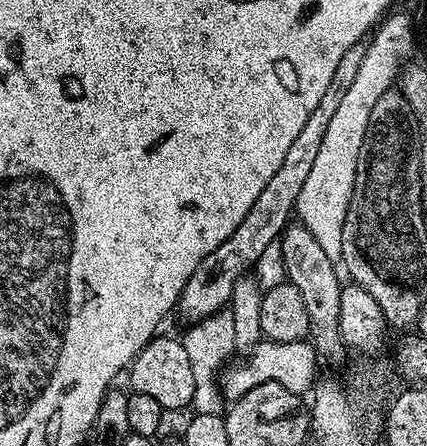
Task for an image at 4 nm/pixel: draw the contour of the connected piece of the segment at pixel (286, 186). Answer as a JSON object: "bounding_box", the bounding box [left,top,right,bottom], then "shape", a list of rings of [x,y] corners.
{"bounding_box":[178,44,365,323],"shape":[[[363,44],[350,47],[346,55],[338,63],[338,68],[334,71],[334,79],[330,87],[326,87],[326,95],[322,95],[322,103],[314,107],[314,115],[306,119],[302,127],[302,132],[294,139],[294,144],[288,149],[287,154],[282,158],[282,164],[278,167],[278,172],[270,178],[270,183],[266,183],[266,188],[262,190],[262,195],[254,199],[254,207],[250,207],[246,219],[238,223],[238,231],[222,243],[222,247],[214,247],[198,267],[194,267],[194,275],[186,279],[186,287],[182,287],[182,295],[178,302],[178,313],[185,317],[188,323],[203,321],[213,314],[221,312],[231,302],[234,283],[245,276],[246,271],[251,270],[257,259],[266,251],[266,247],[277,244],[283,232],[290,224],[296,208],[296,200],[302,185],[309,176],[310,167],[314,164],[314,159],[318,154],[318,149],[322,144],[322,137],[326,132],[326,127],[330,124],[330,119],[337,110],[338,103],[342,100],[342,95],[350,88],[350,83],[357,76],[358,67],[362,64],[365,46]]]}

